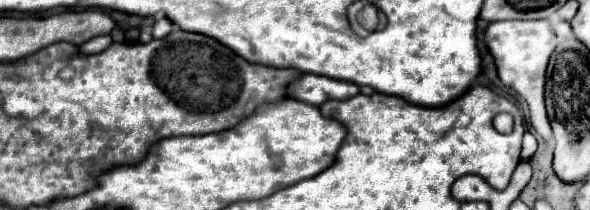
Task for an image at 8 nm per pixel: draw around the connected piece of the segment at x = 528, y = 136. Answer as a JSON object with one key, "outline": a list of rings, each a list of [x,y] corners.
{"outline":[[[526,131],[523,136],[521,157],[522,158],[531,158],[536,152],[538,147],[538,142],[534,135],[529,131]]]}

